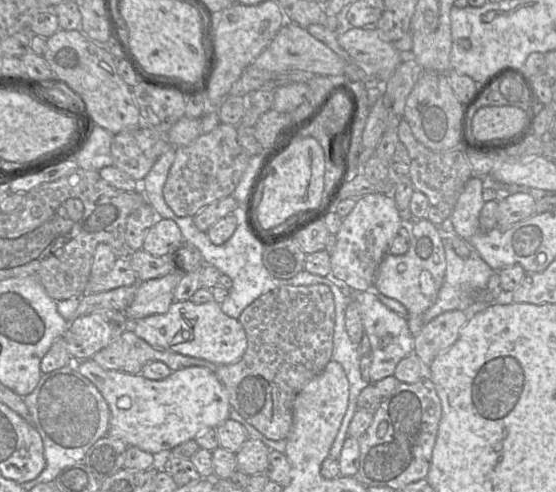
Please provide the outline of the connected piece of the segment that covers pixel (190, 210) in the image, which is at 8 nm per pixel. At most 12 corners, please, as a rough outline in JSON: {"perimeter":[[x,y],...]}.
{"perimeter":[[220,123],[176,148],[163,187],[178,217],[232,195],[250,159]]}

